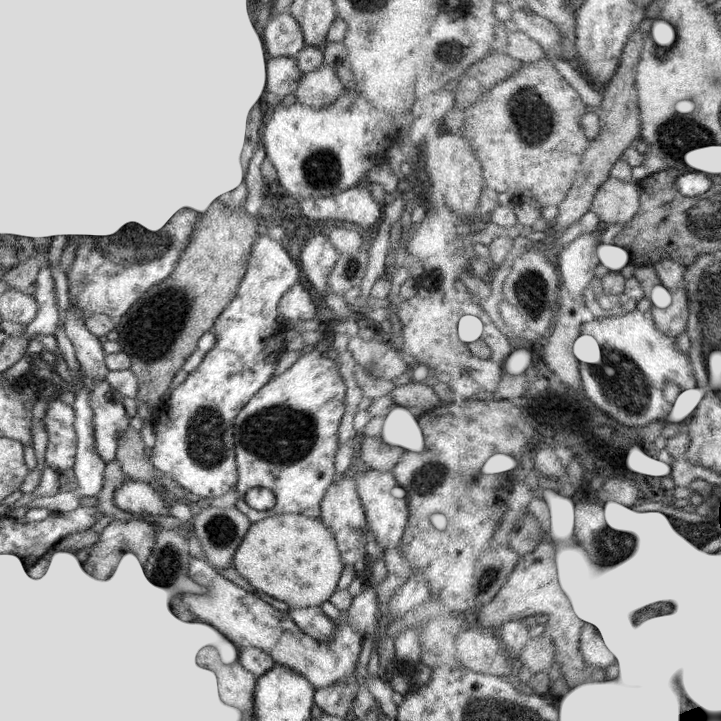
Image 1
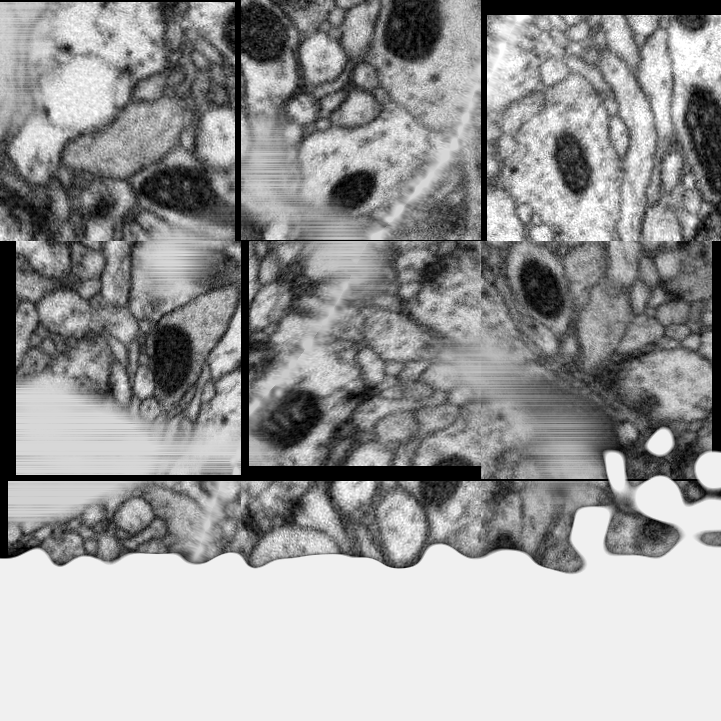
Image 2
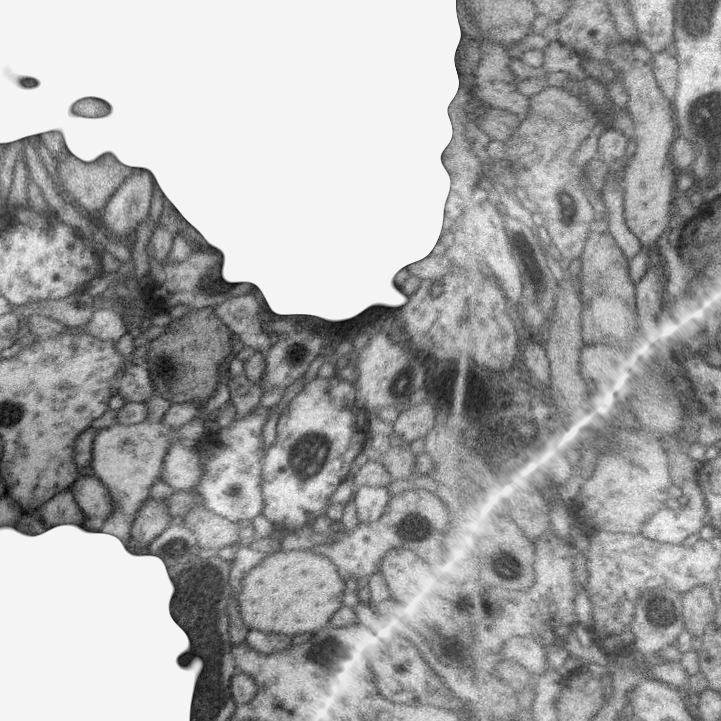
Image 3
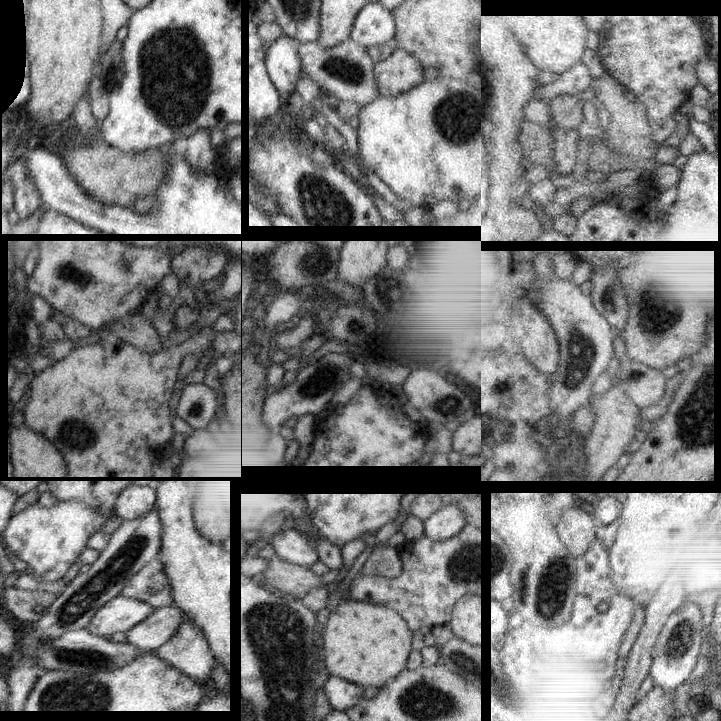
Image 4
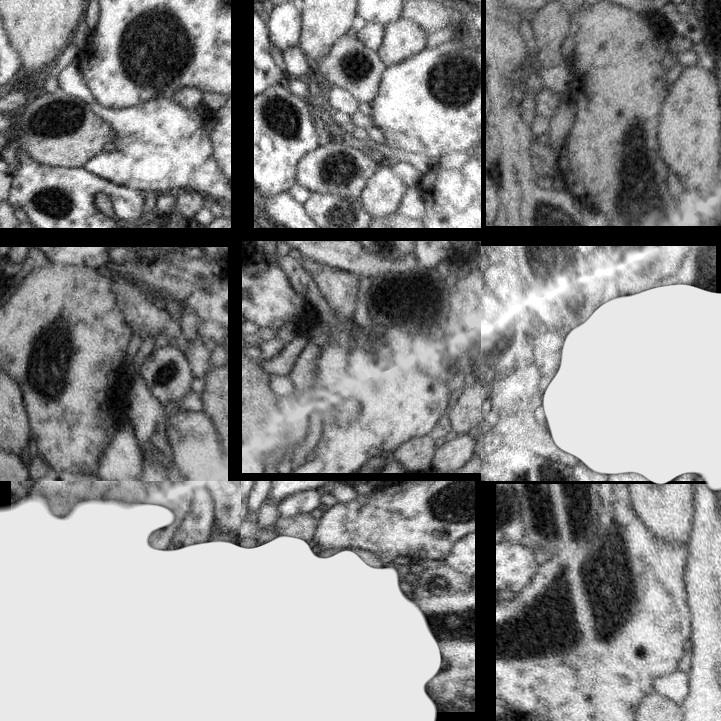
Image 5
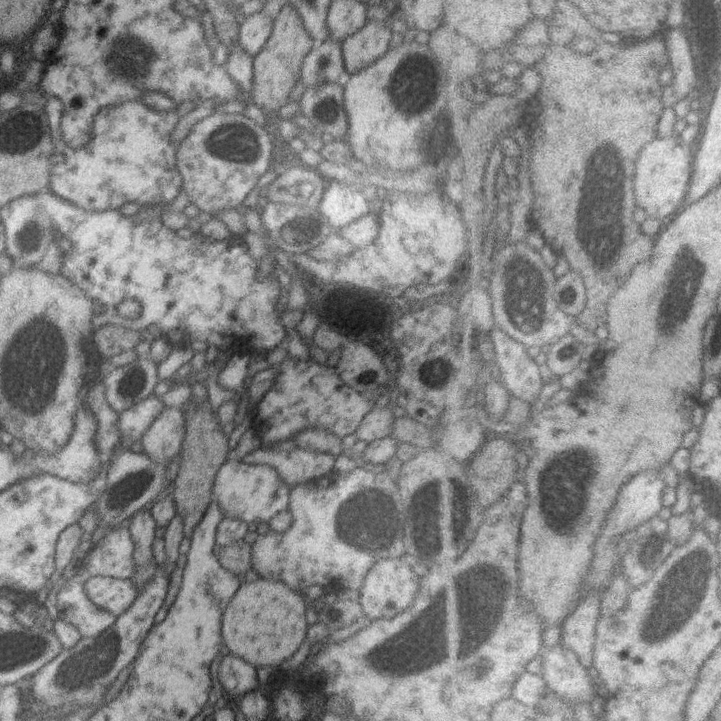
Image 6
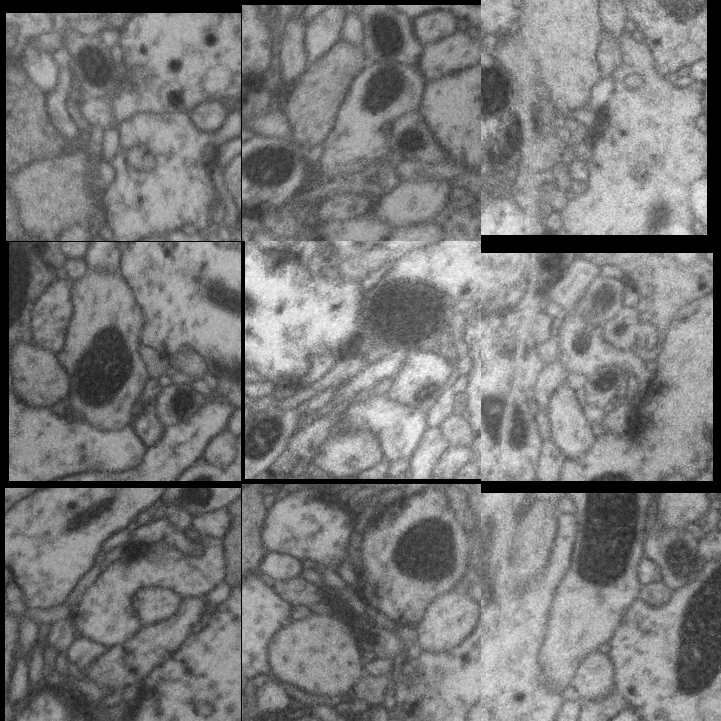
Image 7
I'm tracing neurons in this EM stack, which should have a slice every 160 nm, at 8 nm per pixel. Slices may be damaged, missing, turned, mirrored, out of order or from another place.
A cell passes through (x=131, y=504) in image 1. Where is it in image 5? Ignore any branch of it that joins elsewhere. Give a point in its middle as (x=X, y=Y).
(x=120, y=469)

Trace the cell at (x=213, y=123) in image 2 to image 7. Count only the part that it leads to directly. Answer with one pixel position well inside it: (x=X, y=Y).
(x=324, y=31)

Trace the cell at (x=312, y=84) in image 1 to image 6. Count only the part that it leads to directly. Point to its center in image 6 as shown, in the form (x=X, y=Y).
(x=372, y=41)

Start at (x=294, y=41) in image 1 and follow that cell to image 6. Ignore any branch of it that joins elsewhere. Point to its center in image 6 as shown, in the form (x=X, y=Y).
(x=344, y=17)

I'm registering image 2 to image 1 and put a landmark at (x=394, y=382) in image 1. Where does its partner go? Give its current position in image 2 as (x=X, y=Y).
(x=421, y=361)

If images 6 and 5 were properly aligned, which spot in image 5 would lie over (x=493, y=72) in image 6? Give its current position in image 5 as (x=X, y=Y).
(x=530, y=47)

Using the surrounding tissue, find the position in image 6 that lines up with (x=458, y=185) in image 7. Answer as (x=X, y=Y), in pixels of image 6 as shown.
(x=383, y=169)

